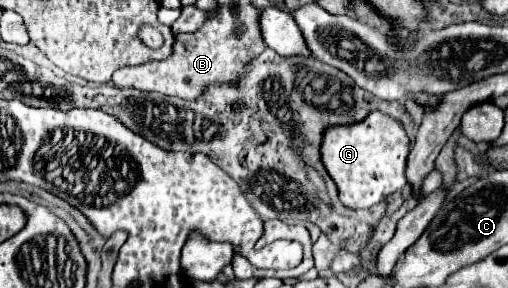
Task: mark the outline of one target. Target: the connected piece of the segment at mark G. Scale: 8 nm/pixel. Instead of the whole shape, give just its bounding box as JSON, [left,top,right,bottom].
[321,111,409,209]

